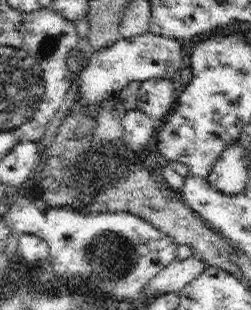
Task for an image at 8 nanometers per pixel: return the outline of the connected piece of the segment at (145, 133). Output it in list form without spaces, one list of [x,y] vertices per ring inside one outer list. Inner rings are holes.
[[[136,110],[126,111],[121,142],[129,151],[140,151],[154,135],[154,120],[147,113]]]

